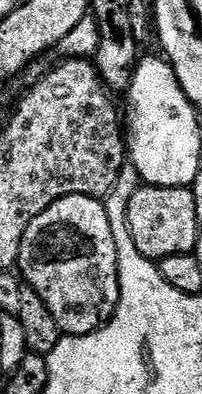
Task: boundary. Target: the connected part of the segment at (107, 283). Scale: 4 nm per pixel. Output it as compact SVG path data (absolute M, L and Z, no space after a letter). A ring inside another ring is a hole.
M71 194L50 204L42 216L34 216L30 228L26 228L26 236L22 236L18 270L30 289L46 300L46 308L50 308L54 320L58 320L58 328L65 335L92 334L109 322L120 299L120 281L114 232L110 232L104 202L88 194Z

